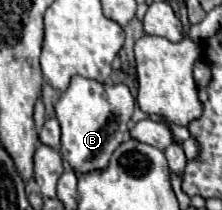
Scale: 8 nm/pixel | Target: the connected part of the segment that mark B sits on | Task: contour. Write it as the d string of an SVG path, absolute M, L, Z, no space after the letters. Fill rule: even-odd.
M74 76L68 90L56 102L56 118L62 128L62 156L74 168L74 172L92 172L98 168L106 168L112 152L122 144L124 134L128 130L130 116L134 112L134 98L124 84L102 84L98 80L88 80L82 76ZM110 120L116 120L116 126L110 126Z

